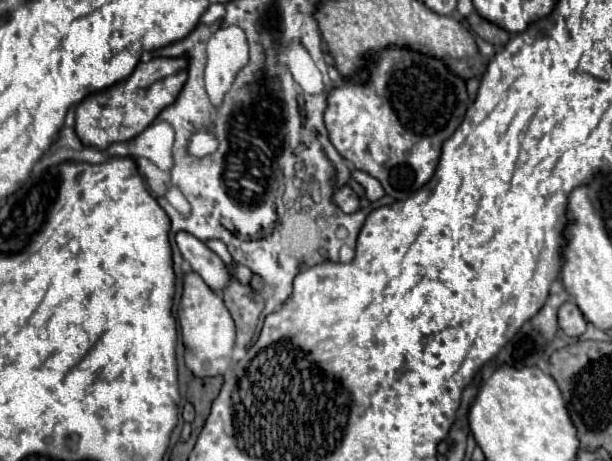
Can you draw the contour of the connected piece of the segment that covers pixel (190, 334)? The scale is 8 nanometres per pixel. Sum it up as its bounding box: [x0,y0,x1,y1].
[178,273,236,377]

